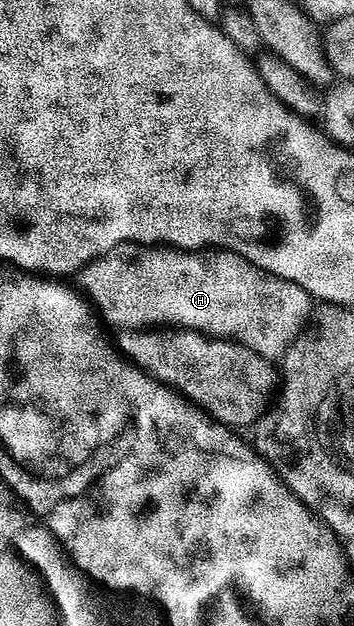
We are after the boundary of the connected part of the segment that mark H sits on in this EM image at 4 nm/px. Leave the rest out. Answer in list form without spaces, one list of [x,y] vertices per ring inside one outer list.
[[[121,242],[88,262],[79,271],[80,278],[80,289],[90,303],[98,311],[110,309],[110,316],[125,322],[121,324],[126,327],[168,324],[199,330],[232,338],[270,360],[284,355],[311,317],[311,299],[299,284],[283,280],[230,250],[179,250],[164,244]]]

